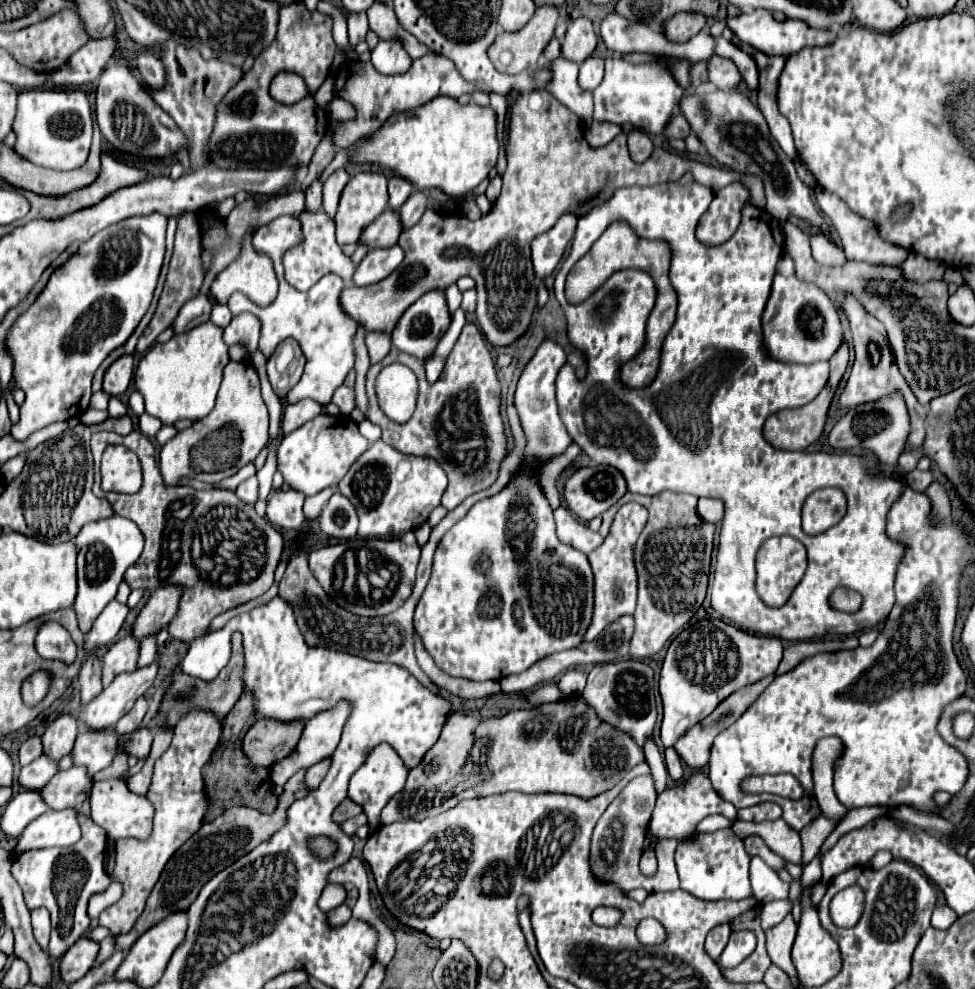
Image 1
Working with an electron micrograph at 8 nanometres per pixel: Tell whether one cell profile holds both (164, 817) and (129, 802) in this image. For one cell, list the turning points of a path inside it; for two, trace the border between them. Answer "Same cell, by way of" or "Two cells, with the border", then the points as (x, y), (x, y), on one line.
Two cells, with the border (116, 842), (126, 838), (133, 838), (141, 841), (146, 841), (150, 837), (154, 817), (154, 805), (153, 802), (146, 795)

